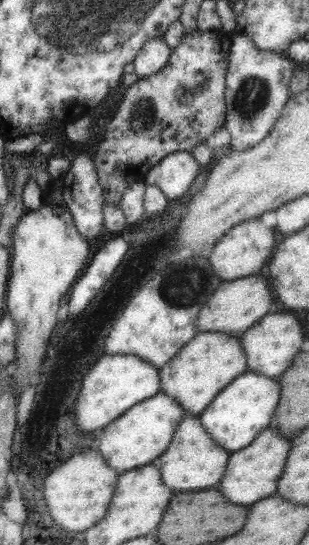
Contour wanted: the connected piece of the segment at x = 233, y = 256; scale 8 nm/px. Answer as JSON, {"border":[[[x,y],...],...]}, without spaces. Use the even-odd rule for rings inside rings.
{"border":[[[250,219],[250,221],[244,221],[244,223],[236,225],[234,229],[230,229],[216,243],[216,247],[214,247],[212,255],[210,255],[210,263],[212,263],[214,273],[218,277],[222,277],[226,281],[234,281],[234,279],[258,273],[266,265],[272,251],[274,251],[274,231],[264,227],[258,219]]]}

